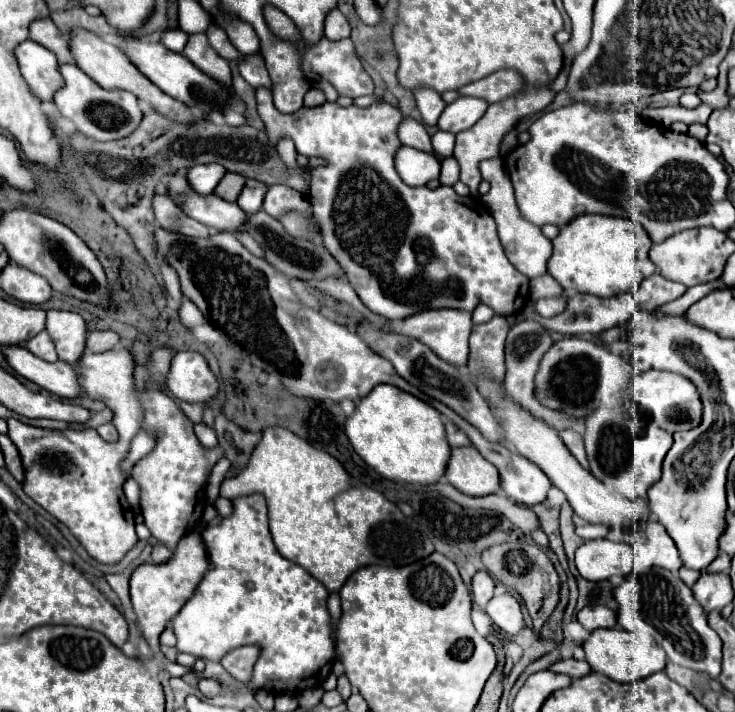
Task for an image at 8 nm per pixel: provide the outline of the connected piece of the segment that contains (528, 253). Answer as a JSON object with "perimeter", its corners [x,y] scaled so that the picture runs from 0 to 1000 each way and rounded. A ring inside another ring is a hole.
{"perimeter":[[[675,222],[675,225],[656,225],[650,236],[653,236],[656,250],[667,256],[667,281],[659,281],[659,284],[667,292],[669,306],[675,309],[680,340],[686,346],[686,354],[688,354],[691,365],[718,390],[743,385],[743,368],[746,368],[746,362],[751,357],[751,343],[735,326],[735,320],[729,320],[727,315],[718,315],[716,309],[707,309],[707,298],[702,298],[702,281],[699,281],[697,258],[691,253],[691,242],[688,242],[683,225],[680,222]]]}

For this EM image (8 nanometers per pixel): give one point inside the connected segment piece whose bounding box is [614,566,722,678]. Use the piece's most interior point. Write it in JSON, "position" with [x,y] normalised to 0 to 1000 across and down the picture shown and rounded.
{"position":[905,848]}

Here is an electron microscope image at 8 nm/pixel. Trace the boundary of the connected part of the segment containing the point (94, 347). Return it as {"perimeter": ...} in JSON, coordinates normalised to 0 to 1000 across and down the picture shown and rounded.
{"perimeter":[[[152,463],[144,466],[122,466],[117,478],[117,494],[147,494],[161,486],[161,469]]]}

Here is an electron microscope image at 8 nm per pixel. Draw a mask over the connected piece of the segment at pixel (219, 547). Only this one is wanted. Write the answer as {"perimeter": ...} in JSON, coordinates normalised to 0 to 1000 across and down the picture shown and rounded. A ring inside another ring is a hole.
{"perimeter":[[[356,694],[324,697],[316,702],[316,722],[305,728],[297,739],[280,742],[275,747],[286,789],[291,792],[269,820],[264,837],[250,848],[250,854],[231,874],[245,916],[264,919],[267,924],[283,924],[297,930],[310,913],[335,904],[351,904],[356,910],[351,930],[346,933],[343,949],[335,961],[340,969],[362,969],[370,978],[400,975],[419,966],[435,966],[446,947],[452,944],[454,902],[449,896],[449,865],[444,854],[446,831],[427,815],[414,798],[384,784],[370,761],[365,742],[365,713]]]}

